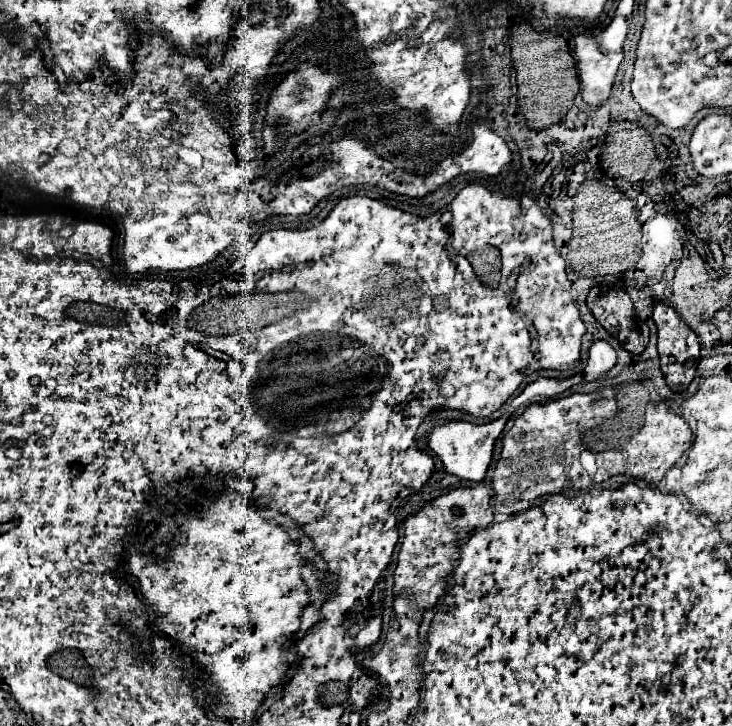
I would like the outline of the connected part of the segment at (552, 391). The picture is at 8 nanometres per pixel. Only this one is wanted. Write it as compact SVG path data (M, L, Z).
M579 374L579 376L573 376L573 378L567 378L567 380L551 380L551 378L541 378L541 380L537 380L537 382L531 382L529 386L525 386L525 390L511 402L511 406L509 406L509 414L513 414L521 404L525 404L527 400L531 400L531 398L535 398L535 396L543 396L543 398L553 398L553 396L557 396L557 394L561 394L561 392L565 392L567 388L571 388L571 386L575 386L575 384L579 384L583 380L583 376Z

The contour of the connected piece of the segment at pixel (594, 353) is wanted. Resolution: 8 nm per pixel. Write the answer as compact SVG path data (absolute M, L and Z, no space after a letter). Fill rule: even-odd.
M605 340L593 342L591 348L589 348L587 368L583 372L585 382L595 382L595 380L603 378L615 364L617 364L617 356L615 356L613 346L609 342L605 342Z

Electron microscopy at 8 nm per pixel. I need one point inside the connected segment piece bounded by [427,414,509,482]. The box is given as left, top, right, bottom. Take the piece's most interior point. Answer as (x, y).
(466, 449)

